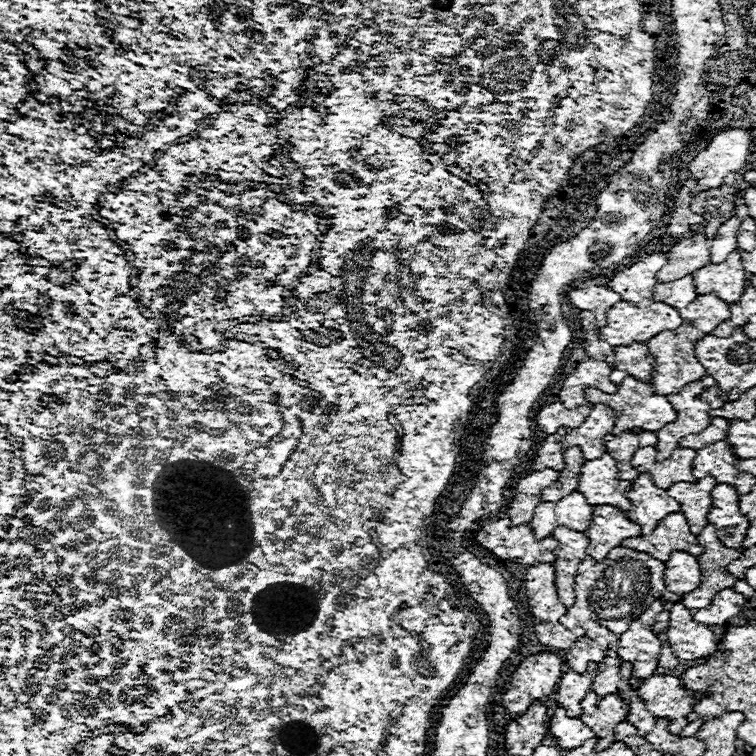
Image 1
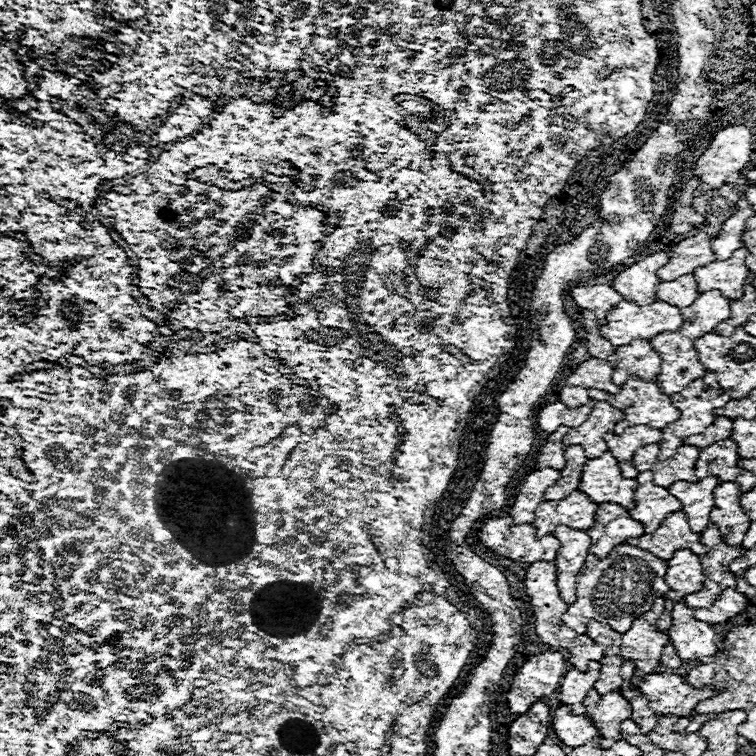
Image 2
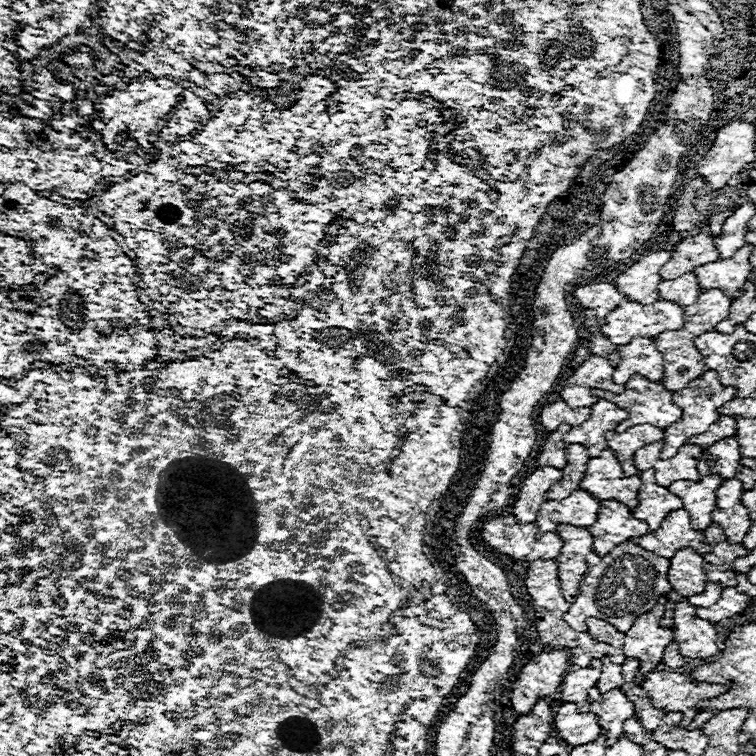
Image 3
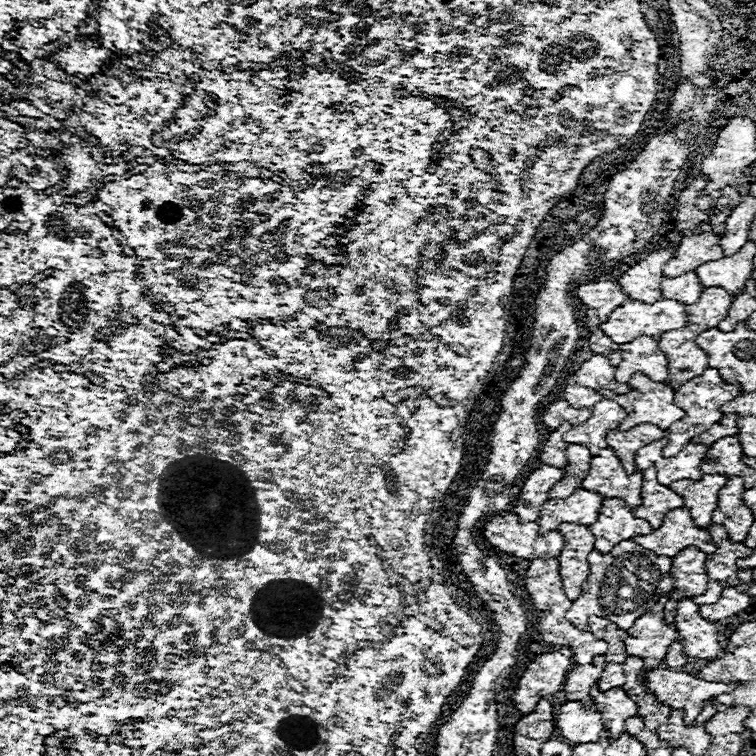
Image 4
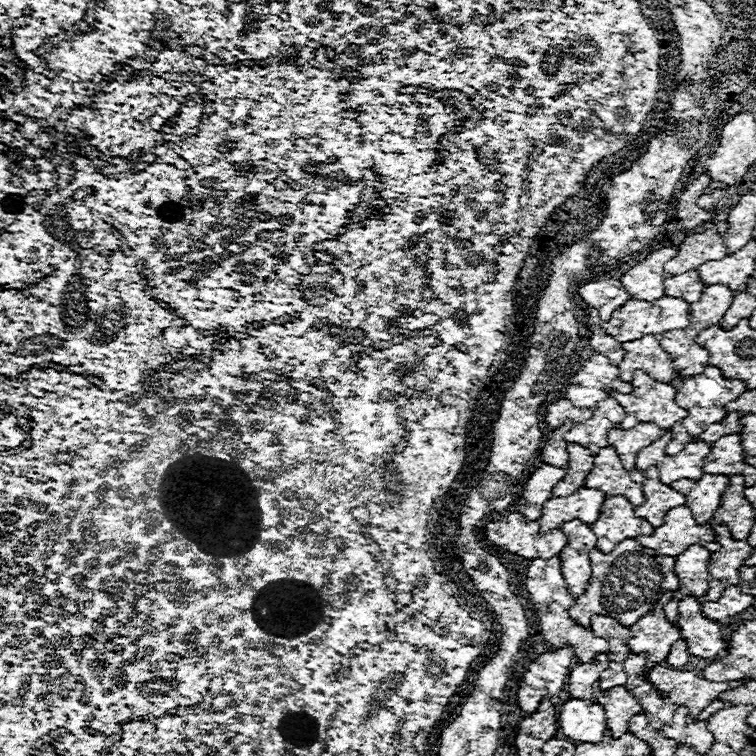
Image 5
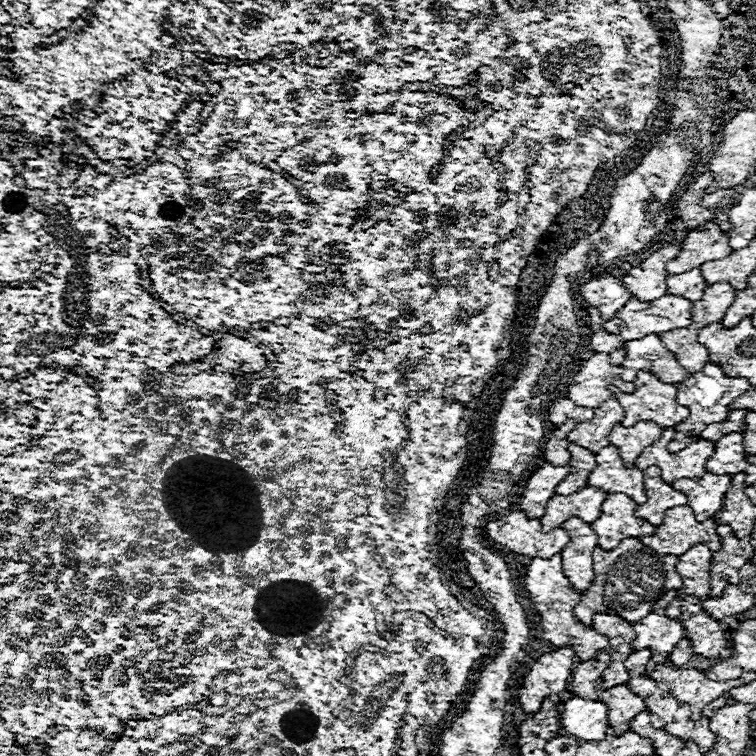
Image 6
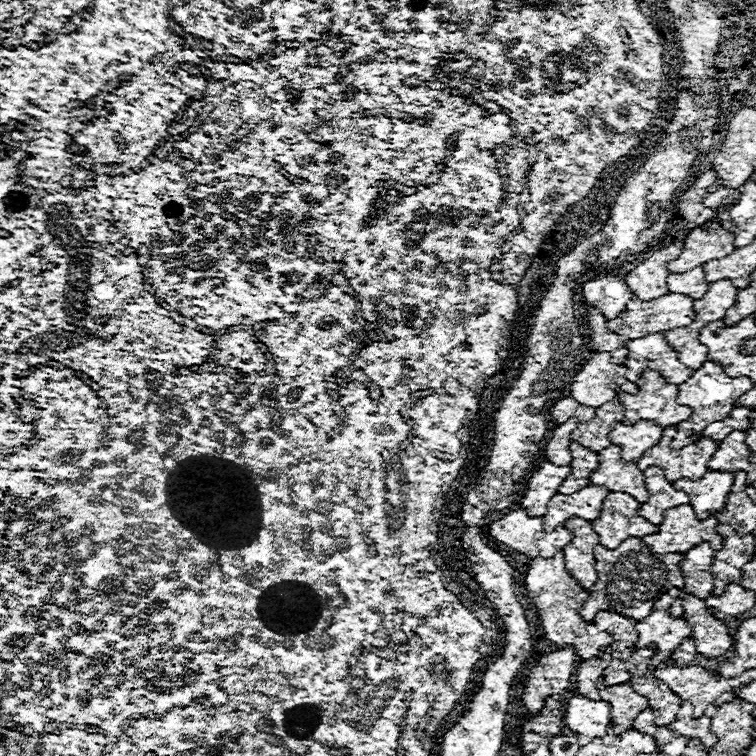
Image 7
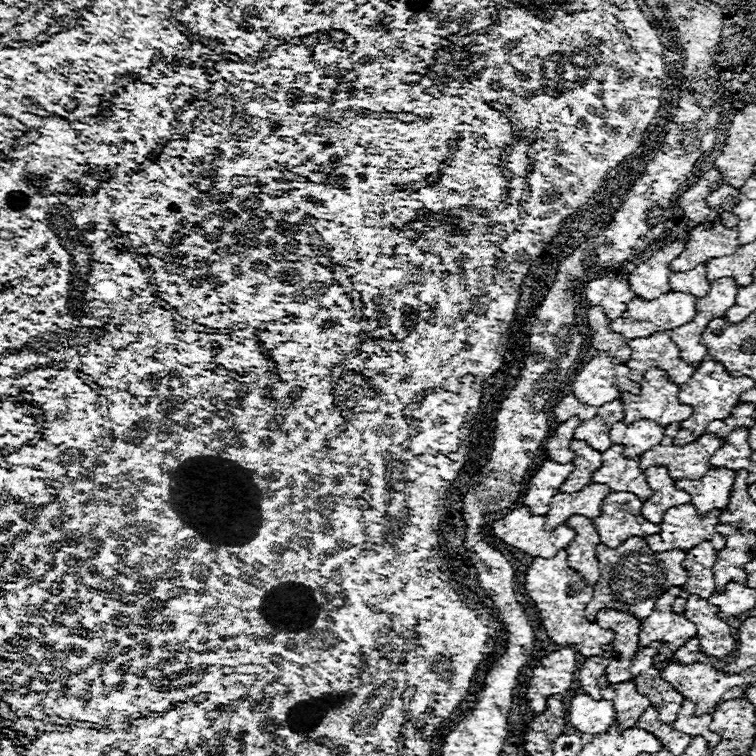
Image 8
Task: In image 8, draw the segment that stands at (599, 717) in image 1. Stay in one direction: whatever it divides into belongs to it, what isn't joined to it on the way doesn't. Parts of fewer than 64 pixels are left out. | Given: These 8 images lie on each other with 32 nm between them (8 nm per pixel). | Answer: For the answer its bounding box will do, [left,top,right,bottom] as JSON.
[600,682,650,730]

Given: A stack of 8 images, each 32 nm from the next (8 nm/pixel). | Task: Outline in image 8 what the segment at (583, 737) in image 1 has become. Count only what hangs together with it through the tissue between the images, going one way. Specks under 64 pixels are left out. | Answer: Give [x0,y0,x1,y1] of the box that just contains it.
[568,694,614,734]

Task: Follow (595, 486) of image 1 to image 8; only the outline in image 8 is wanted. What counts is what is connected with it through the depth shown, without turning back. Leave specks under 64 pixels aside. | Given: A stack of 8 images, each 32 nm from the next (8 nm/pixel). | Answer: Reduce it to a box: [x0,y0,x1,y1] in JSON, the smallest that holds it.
[592,444,652,502]

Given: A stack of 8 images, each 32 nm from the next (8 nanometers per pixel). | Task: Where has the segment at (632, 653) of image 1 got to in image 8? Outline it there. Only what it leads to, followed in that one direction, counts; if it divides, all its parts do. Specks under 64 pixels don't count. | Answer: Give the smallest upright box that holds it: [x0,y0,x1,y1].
[640,606,696,664]

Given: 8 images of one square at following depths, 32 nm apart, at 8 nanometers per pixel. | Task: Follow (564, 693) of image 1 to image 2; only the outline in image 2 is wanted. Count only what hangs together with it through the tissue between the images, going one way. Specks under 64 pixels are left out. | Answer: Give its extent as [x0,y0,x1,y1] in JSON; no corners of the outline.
[558,670,600,706]

